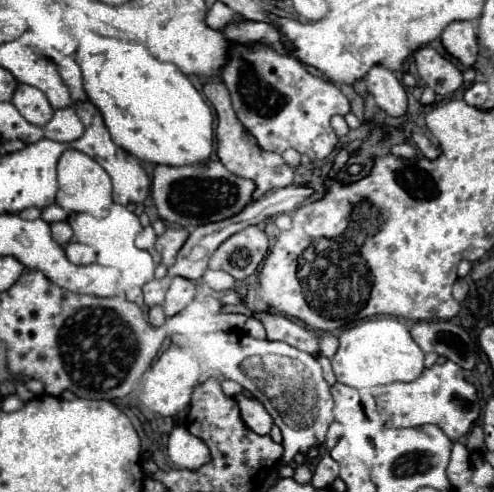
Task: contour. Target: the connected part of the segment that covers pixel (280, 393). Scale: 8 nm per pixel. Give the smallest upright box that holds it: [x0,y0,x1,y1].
[199,331,333,463]

